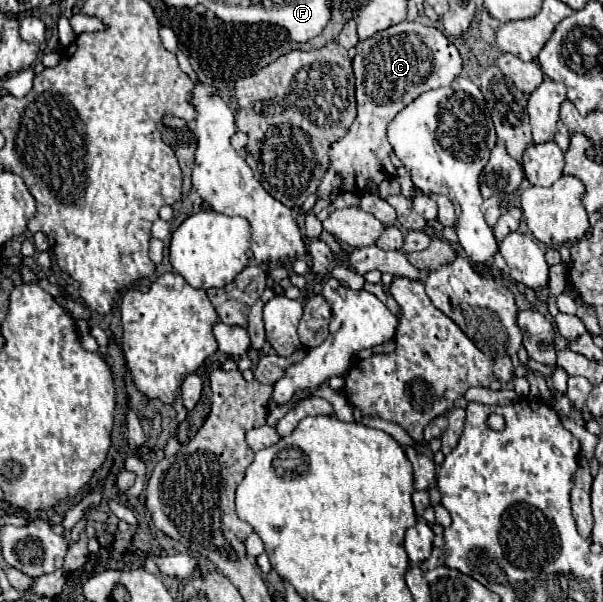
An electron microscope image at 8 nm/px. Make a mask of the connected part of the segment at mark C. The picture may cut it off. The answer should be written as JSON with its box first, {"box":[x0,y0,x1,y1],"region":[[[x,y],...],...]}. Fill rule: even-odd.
{"box":[317,21,463,199],"region":[[[403,21],[393,25],[371,39],[359,41],[355,49],[357,55],[353,57],[353,71],[357,117],[349,133],[331,143],[327,151],[329,167],[317,189],[319,199],[329,197],[333,191],[363,195],[369,187],[369,181],[379,185],[381,181],[395,177],[397,169],[389,159],[393,147],[385,135],[389,121],[393,121],[395,115],[421,93],[451,85],[463,67],[457,47],[433,25],[427,27],[419,21]]]}

